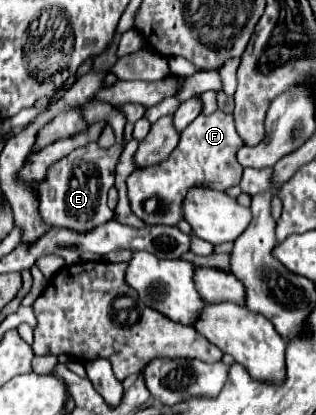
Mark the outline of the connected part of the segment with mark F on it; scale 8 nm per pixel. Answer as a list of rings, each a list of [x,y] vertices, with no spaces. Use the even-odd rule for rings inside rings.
[[[215,111],[211,115],[199,115],[181,133],[181,141],[169,159],[135,169],[129,179],[129,205],[131,211],[147,225],[177,225],[183,219],[183,201],[191,187],[213,187],[215,191],[227,191],[239,185],[243,167],[237,161],[237,151],[243,147],[243,139],[235,131],[233,115]]]

